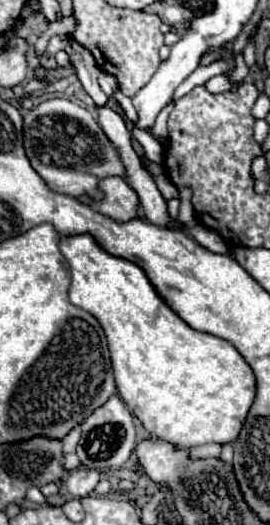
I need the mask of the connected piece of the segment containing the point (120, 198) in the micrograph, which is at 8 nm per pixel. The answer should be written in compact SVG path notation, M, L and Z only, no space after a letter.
M104 178L100 182L102 192L106 194L106 198L102 202L94 202L86 196L82 196L82 202L86 202L88 206L92 206L94 210L118 220L118 222L126 222L138 216L138 196L136 192L122 180L122 178Z

